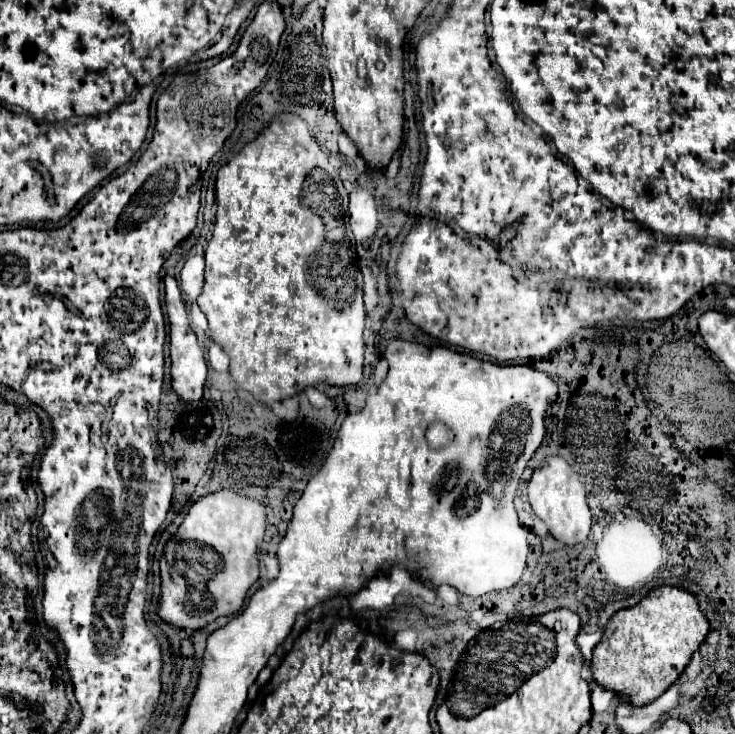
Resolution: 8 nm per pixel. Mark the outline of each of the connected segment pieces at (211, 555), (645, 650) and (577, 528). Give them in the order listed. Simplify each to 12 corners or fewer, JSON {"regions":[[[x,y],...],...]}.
{"regions":[[[222,488],[160,558],[158,616],[204,628],[260,578],[266,508]],[[654,588],[610,618],[594,680],[634,706],[682,676],[710,622]],[[564,458],[532,472],[528,502],[556,540],[588,538],[586,488]]]}

